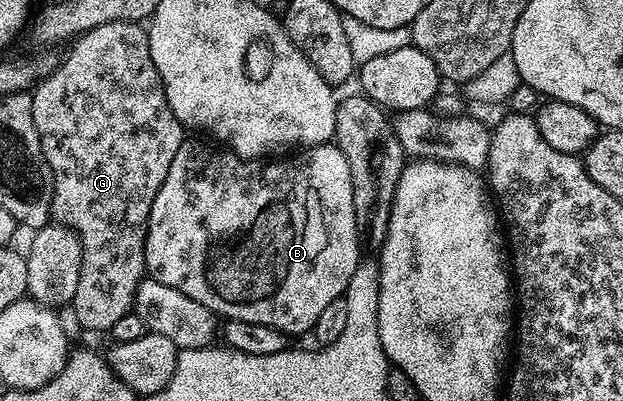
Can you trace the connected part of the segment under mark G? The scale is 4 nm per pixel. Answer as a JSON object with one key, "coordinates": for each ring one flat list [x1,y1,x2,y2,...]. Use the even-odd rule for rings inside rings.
{"coordinates":[[132,20,123,22,107,22,103,26,95,26,87,30,82,36,76,37,72,41,70,50,66,56,60,57,57,69,42,80,36,88,32,89,31,114,33,115,33,130,36,143,41,143,43,163,51,177,51,195,49,198,49,215,58,224,63,224,82,242,88,242,81,249,81,265,79,266,78,282,71,301,73,316,85,328,90,328,93,332,108,333,110,328,115,326,119,318,123,318,131,312,135,290,139,282,146,275,145,271,145,225,149,223,149,211,155,202,155,194,159,186,163,186,163,178,171,166,171,158,175,158,175,150,186,139,186,129,175,118,175,114,169,109,169,103,165,97,165,91,161,85,159,74,155,70,155,62,151,62,151,50,149,49,148,31,140,23],[108,240,114,240,121,244,121,248,116,248,113,244,105,244]]}

